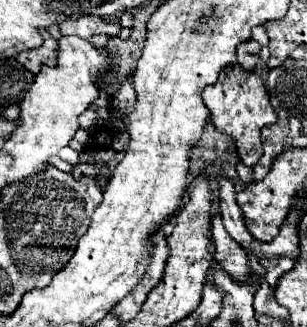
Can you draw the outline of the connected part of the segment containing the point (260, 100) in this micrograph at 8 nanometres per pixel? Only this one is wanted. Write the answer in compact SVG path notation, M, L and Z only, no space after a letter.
M233 66L221 82L203 90L203 102L209 110L213 126L235 140L235 150L241 162L245 166L253 166L263 154L259 136L261 128L277 122L277 114L269 102L269 92L265 90L263 80L255 72L245 72L241 66Z

